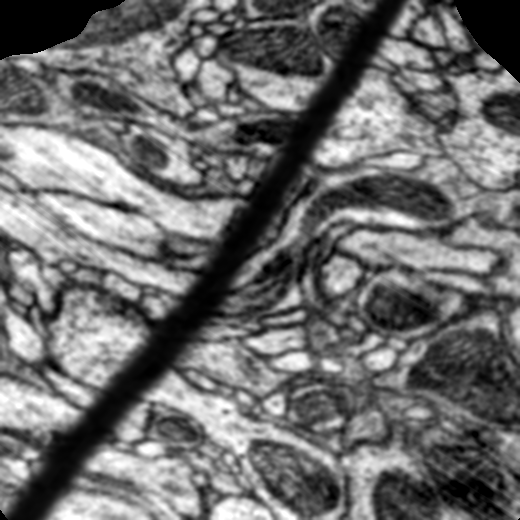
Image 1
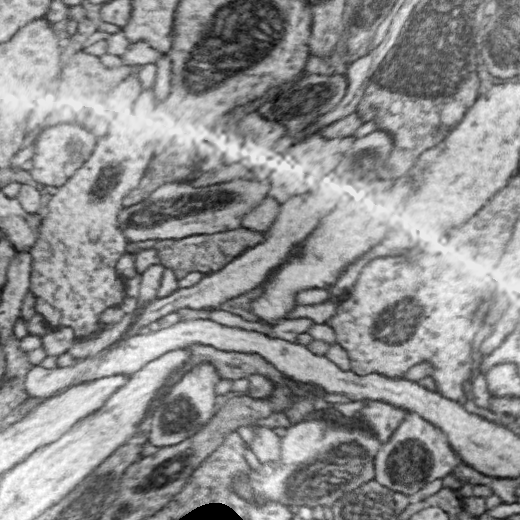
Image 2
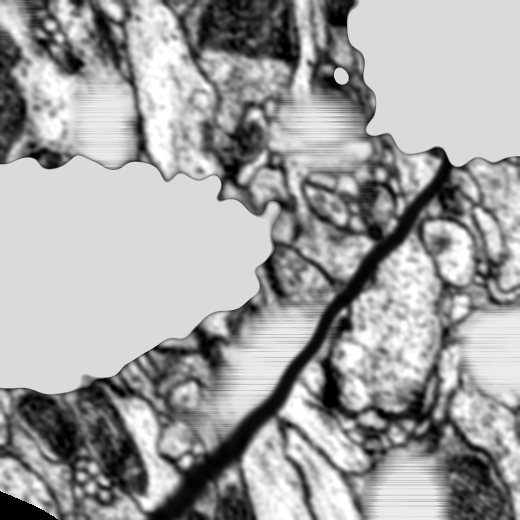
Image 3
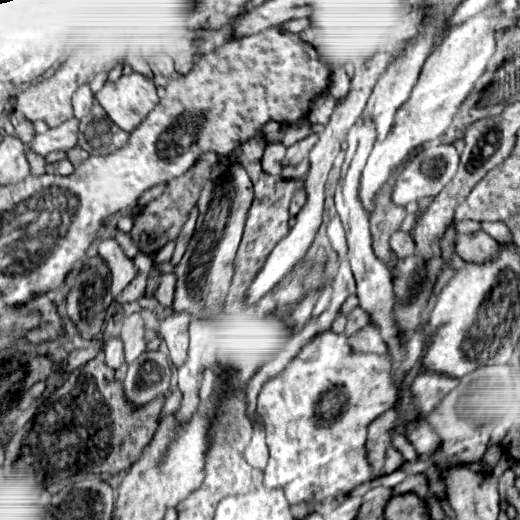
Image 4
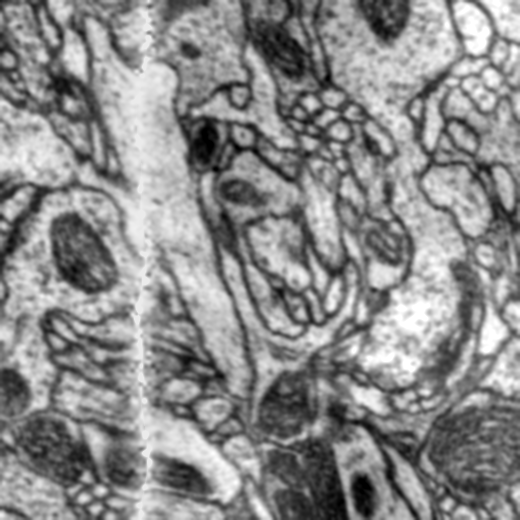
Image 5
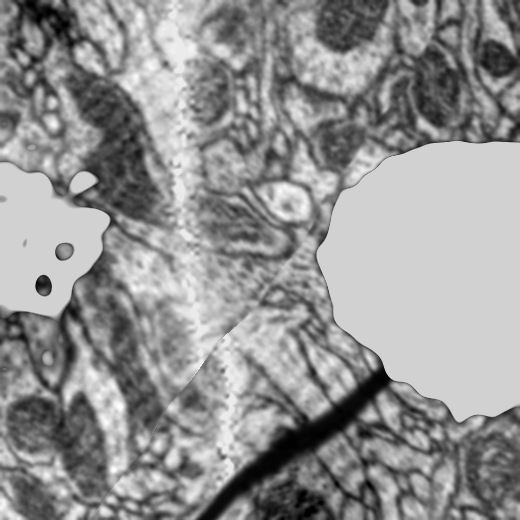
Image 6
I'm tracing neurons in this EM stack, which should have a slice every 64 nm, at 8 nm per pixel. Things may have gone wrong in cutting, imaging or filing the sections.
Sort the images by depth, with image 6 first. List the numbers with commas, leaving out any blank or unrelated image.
6, 1, 4, 2, 3, 5

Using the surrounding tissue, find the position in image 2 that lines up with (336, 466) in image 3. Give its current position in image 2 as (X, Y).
(56, 394)

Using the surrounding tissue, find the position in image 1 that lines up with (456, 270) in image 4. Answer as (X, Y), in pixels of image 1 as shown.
(242, 103)

